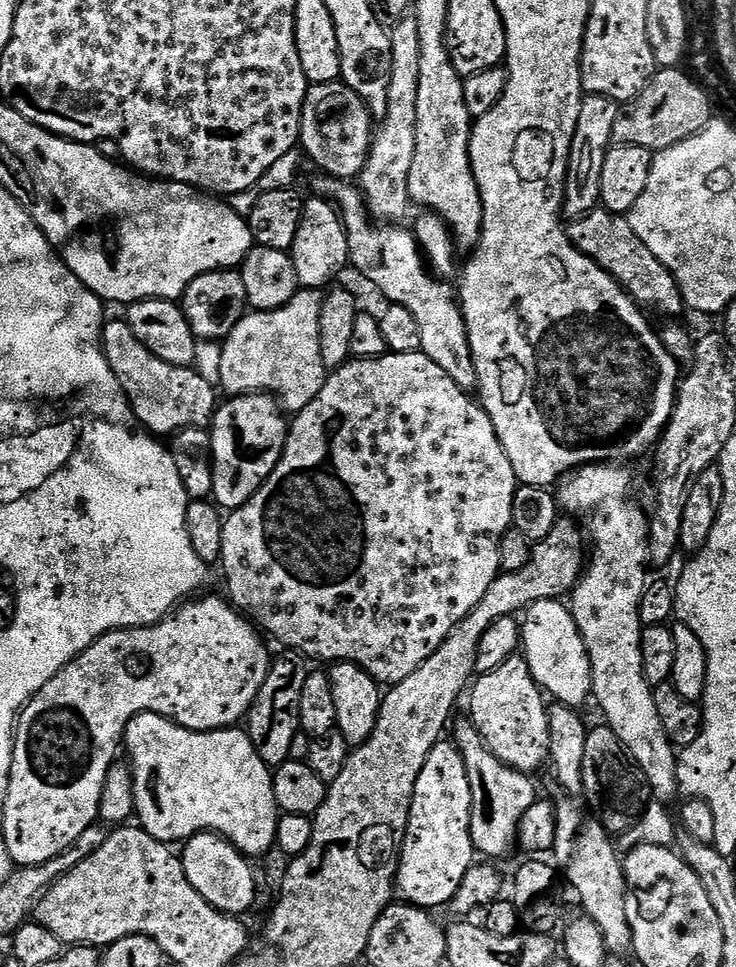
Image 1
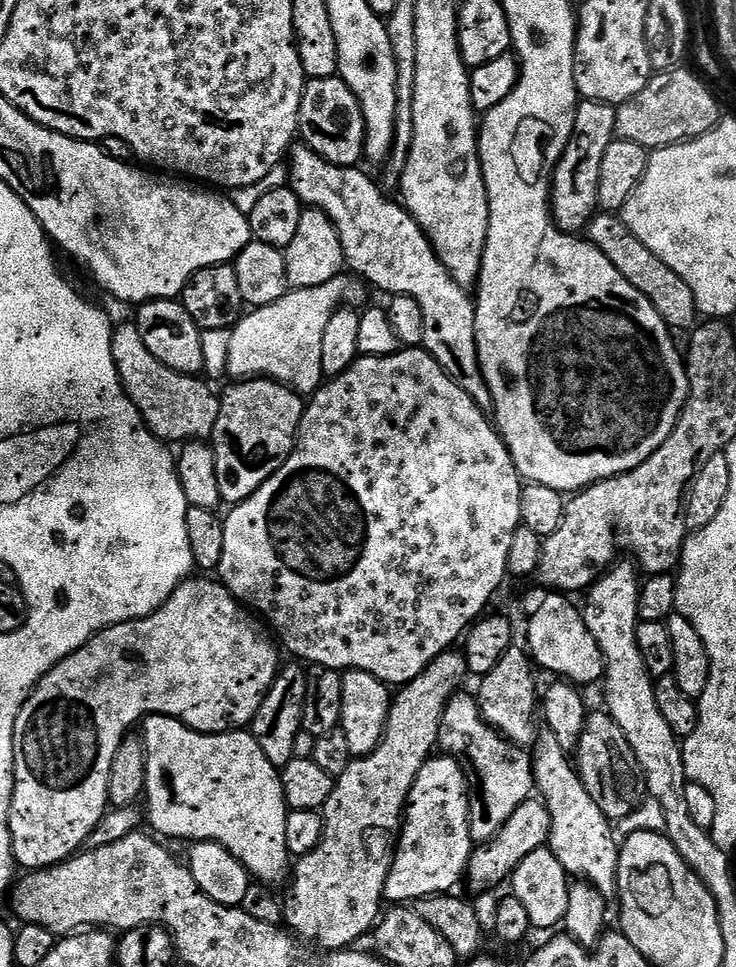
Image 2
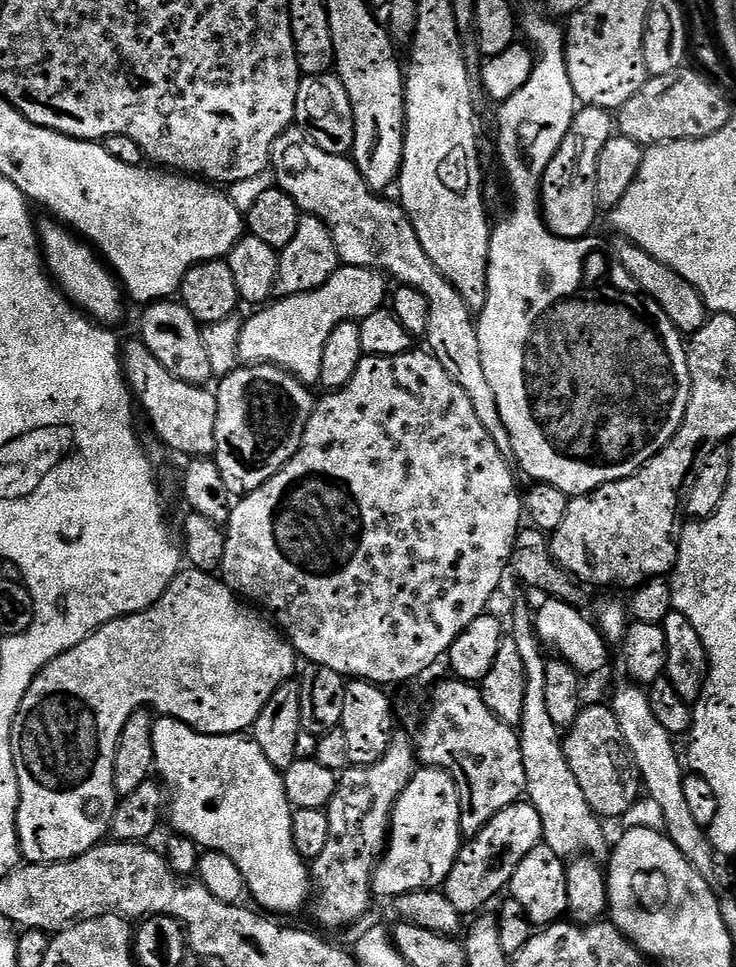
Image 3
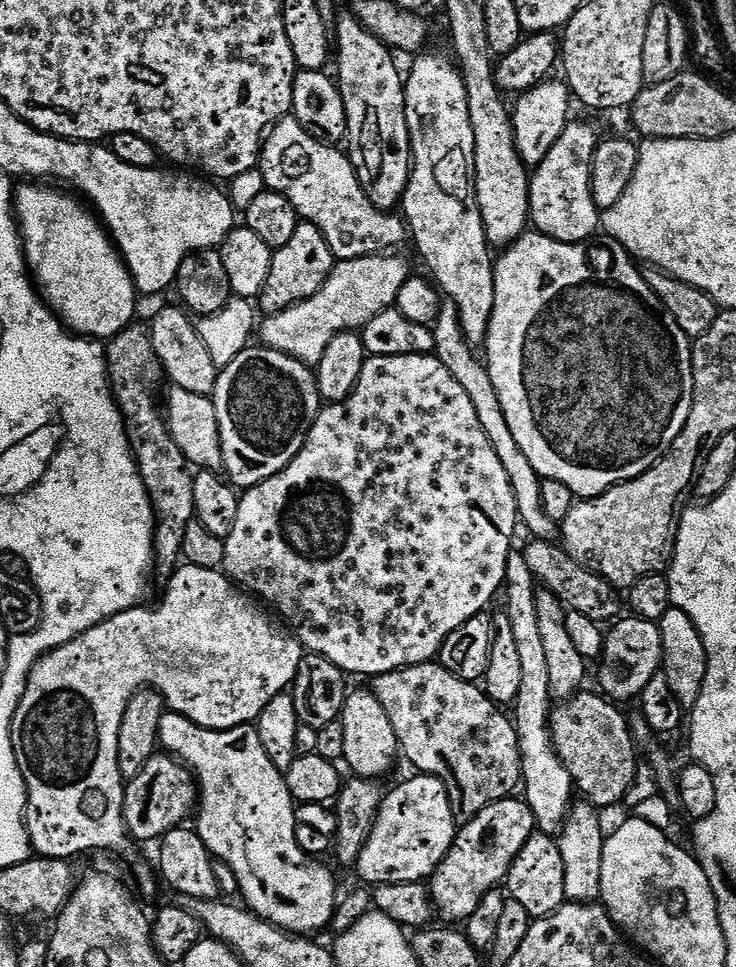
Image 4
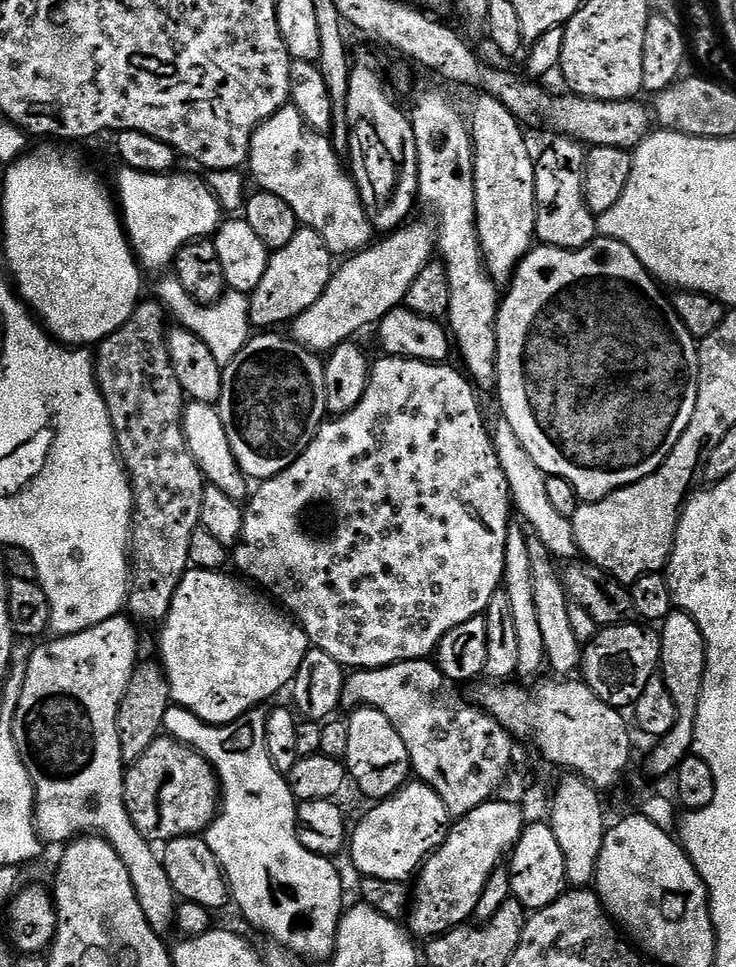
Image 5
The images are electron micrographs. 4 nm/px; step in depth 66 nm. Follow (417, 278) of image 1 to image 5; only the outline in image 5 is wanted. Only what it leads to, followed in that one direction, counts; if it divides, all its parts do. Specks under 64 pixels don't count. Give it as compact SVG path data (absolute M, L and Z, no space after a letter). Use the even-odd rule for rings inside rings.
M291 106L278 109L270 118L266 118L252 135L250 154L246 165L247 171L257 180L259 187L270 194L278 194L290 210L300 219L305 228L313 228L326 242L326 246L336 258L347 258L355 253L364 251L374 240L374 229L360 191L356 188L356 181L352 179L349 169L340 165L341 153L332 147L331 139L327 135L318 133L304 121L302 114ZM497 418L496 421L491 421L490 431L492 445L498 454L498 462L502 466L502 474L508 483L508 494L515 515L521 516L519 519L527 525L531 535L540 540L557 561L571 562L577 559L572 521L569 517L558 514L558 510L551 505L550 498L546 495L548 477L540 469L538 462L534 462L534 458L530 458L530 454L526 454L526 446L522 446L522 442L518 442L518 434L514 434L508 420Z

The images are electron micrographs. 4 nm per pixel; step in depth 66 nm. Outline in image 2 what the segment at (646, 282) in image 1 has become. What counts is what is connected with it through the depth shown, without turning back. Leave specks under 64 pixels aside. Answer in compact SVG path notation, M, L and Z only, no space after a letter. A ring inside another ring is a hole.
M616 214L593 216L586 229L586 238L594 246L598 246L598 250L602 250L606 258L610 258L613 268L618 270L618 274L622 274L622 278L626 278L626 282L630 282L630 286L634 286L634 290L646 294L646 298L654 302L654 310L662 314L669 328L692 330L697 327L698 313L694 302L694 290L690 290L690 286L686 286L686 282L682 282L682 278L678 278L678 274L674 274L674 270L670 270L666 262L650 254L650 250L646 250L646 246L642 246L642 242L638 242L634 234L630 234L623 218Z

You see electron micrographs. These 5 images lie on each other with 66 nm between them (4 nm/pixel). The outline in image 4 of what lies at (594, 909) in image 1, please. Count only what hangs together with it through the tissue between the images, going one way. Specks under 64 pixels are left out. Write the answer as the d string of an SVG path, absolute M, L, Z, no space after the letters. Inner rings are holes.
M514 550L506 562L506 578L502 589L508 595L506 611L514 634L522 666L522 690L514 705L514 723L520 751L522 796L528 801L536 819L536 827L543 835L555 837L563 828L574 803L574 785L562 758L552 741L552 710L554 701L550 694L550 678L546 667L546 653L542 647L542 634L538 630L538 606L536 605L536 580L526 566L523 551Z

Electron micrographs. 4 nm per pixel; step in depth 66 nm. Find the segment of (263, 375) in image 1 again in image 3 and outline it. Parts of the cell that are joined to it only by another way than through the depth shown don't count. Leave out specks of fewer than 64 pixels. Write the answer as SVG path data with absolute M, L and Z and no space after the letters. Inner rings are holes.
M341 266L321 288L316 288L313 292L303 292L297 296L277 299L275 301L277 304L269 303L259 310L253 311L256 313L249 320L243 321L244 329L238 342L241 361L245 365L277 364L278 367L286 369L291 376L297 376L303 384L319 385L326 338L330 338L330 334L334 334L338 325L365 320L370 318L370 314L374 314L374 310L385 307L384 283L386 283L385 277L381 273L375 272L373 268Z

